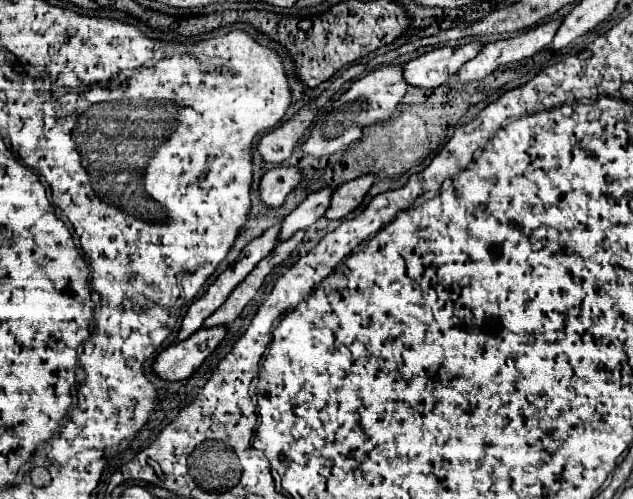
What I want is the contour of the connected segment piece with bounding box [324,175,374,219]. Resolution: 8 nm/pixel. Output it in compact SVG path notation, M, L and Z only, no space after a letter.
M364 175L364 177L358 177L354 181L348 181L348 183L340 185L332 193L330 207L326 209L324 217L326 219L342 219L342 217L346 217L350 211L354 211L362 203L362 199L364 199L366 191L372 187L372 183L374 183L372 175Z

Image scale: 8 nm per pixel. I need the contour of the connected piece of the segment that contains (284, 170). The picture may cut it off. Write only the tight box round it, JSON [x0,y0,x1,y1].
[260,167,300,207]

